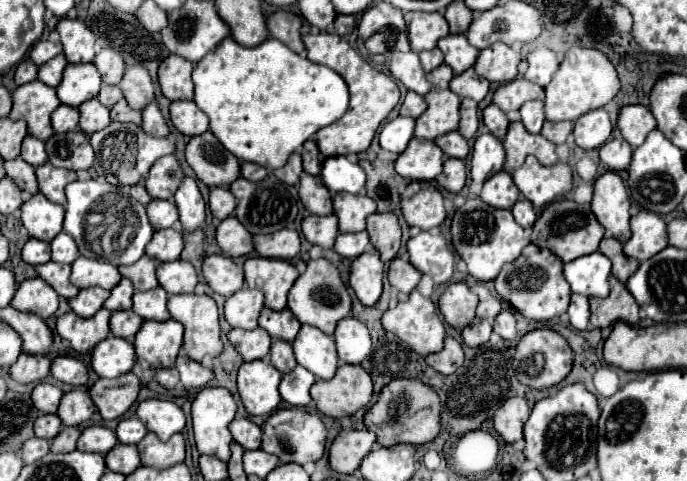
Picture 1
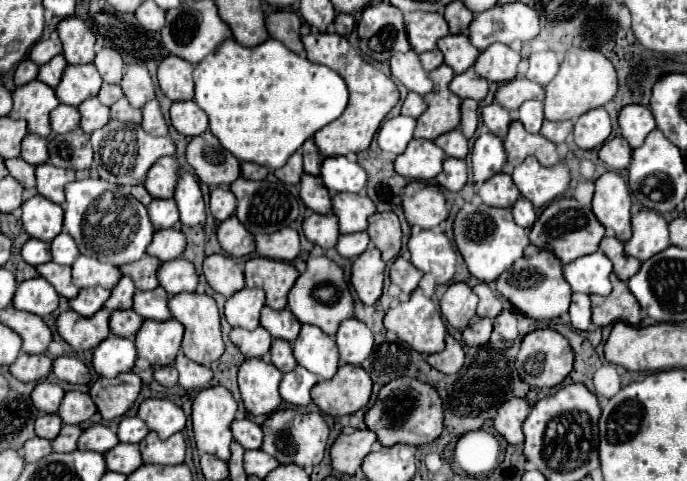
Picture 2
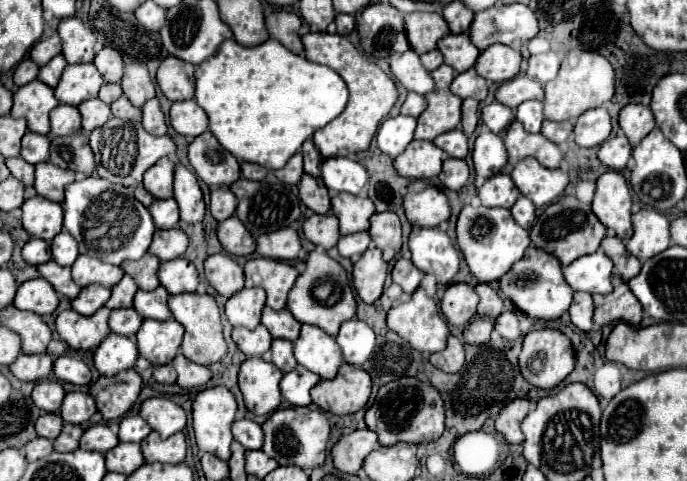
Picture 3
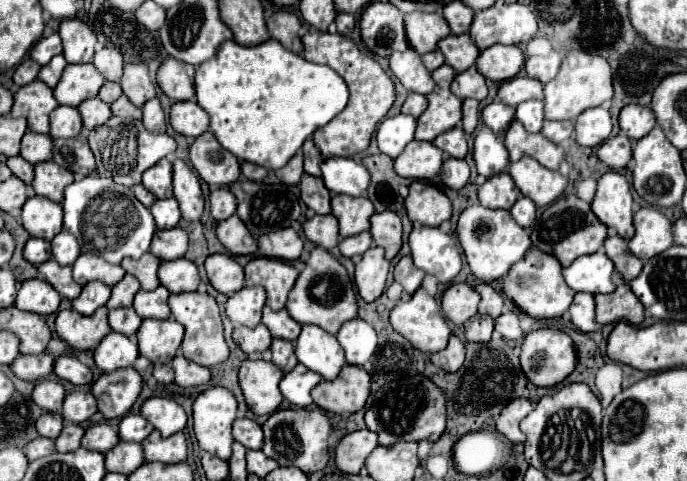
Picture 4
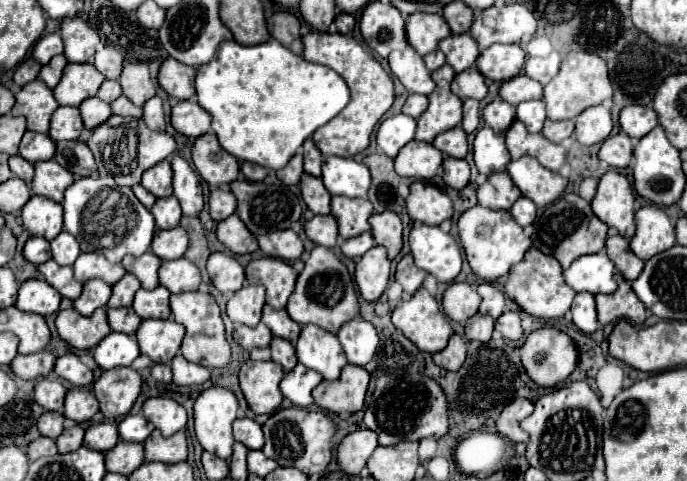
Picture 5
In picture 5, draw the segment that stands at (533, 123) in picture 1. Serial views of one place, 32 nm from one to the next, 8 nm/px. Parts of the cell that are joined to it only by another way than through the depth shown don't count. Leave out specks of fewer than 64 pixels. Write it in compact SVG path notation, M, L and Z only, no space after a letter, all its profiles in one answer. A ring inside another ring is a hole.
M528 100L518 104L516 108L516 118L530 130L530 132L540 132L542 124L546 120L546 108L542 100Z

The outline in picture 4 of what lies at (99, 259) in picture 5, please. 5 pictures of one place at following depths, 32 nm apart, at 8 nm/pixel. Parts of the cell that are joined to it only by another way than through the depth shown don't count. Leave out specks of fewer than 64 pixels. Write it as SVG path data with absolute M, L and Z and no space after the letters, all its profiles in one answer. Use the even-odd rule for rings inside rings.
M80 254L78 260L72 264L72 274L76 278L76 282L80 282L82 286L88 282L104 282L106 286L114 286L122 280L122 276L126 274L122 266L104 262L104 258L96 256L96 254Z

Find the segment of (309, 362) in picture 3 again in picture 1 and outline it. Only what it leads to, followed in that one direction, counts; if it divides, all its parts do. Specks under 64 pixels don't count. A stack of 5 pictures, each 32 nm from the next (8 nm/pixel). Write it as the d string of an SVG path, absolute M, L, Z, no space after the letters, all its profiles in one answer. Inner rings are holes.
M302 324L300 334L292 342L296 362L310 370L320 380L330 380L338 368L338 354L334 338L322 330Z

